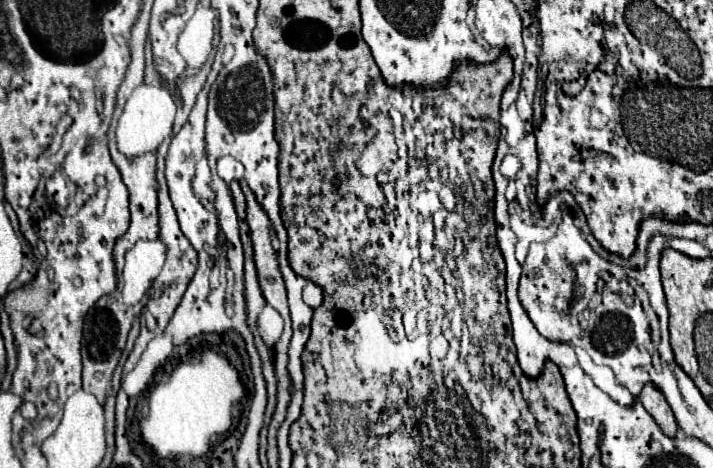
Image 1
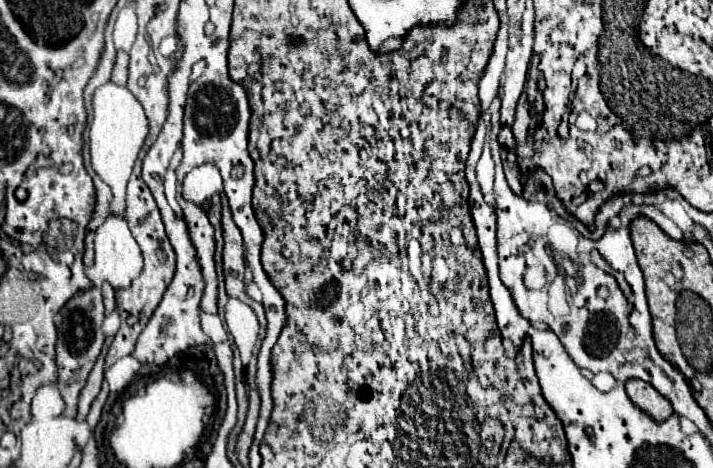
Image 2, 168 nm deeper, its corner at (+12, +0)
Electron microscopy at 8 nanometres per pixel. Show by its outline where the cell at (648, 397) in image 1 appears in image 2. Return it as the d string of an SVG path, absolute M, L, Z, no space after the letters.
M628 379L626 393L632 399L632 403L636 403L640 409L648 411L648 415L652 415L654 419L668 419L668 415L674 413L672 403L646 381Z

